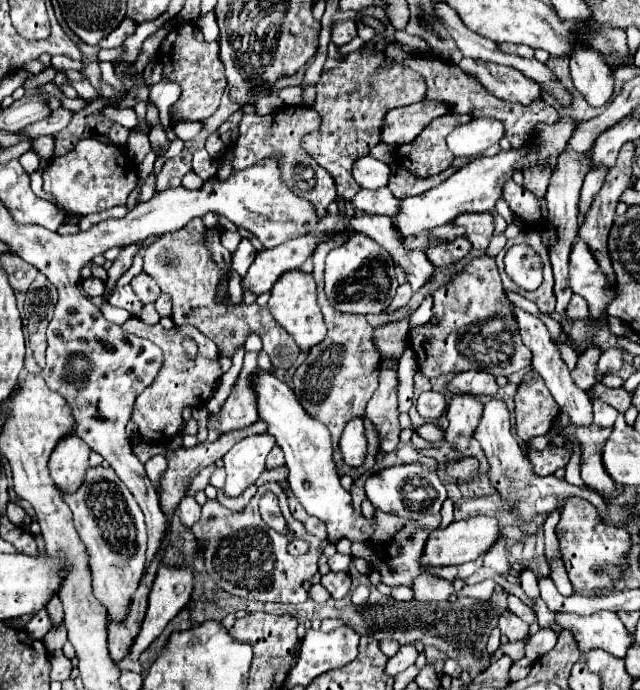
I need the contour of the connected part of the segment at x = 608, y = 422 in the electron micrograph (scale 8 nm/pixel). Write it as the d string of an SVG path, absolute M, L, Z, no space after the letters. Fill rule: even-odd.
M594 394L590 396L590 402L592 402L592 412L594 412L594 422L596 422L598 426L612 428L614 422L616 422L618 412L616 412L612 406L608 406L606 402L600 402Z

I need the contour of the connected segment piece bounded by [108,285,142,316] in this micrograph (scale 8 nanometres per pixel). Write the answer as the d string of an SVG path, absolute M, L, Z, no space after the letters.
M130 285L116 287L108 302L112 306L118 306L118 308L128 310L132 316L138 316L140 310L142 310L142 302L136 298Z

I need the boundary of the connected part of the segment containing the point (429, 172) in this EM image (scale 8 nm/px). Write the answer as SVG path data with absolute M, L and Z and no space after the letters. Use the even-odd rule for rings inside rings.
M448 114L442 116L440 120L432 120L432 124L428 124L428 128L424 128L424 132L420 132L420 136L416 136L412 144L404 144L398 148L398 156L402 164L412 174L422 178L440 174L454 160L454 154L446 146L446 136L456 126L466 124L468 120L472 120L472 116L468 114L464 116L464 122L462 116L458 114Z

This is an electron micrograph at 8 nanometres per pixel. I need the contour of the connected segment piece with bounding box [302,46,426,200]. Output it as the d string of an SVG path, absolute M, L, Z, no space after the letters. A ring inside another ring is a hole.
M358 48L350 54L340 54L336 50L336 60L342 64L322 72L316 84L318 96L314 110L320 114L320 132L310 132L302 138L302 150L316 160L318 166L326 168L336 184L336 198L350 200L360 186L352 178L352 164L368 156L368 152L380 142L380 132L384 126L384 116L392 108L408 106L420 102L426 96L424 78L412 68L400 62L386 62L384 50Z

